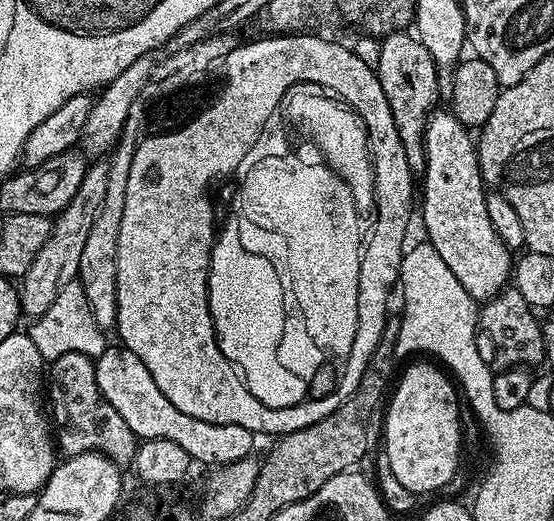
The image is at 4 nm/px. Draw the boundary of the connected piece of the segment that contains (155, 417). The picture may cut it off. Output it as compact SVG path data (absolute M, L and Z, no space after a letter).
M109 346L102 355L95 357L94 363L98 390L102 390L106 402L110 402L110 406L122 414L126 426L130 426L130 430L141 441L166 438L166 442L182 446L182 450L186 450L186 454L190 454L197 465L219 466L247 460L253 455L254 433L246 430L246 426L202 422L202 418L190 418L190 414L182 414L182 410L178 410L178 406L174 406L174 402L170 402L166 394L158 390L154 378L150 378L150 370L142 366L142 358L138 358L134 350Z

